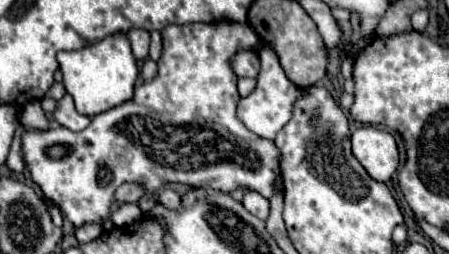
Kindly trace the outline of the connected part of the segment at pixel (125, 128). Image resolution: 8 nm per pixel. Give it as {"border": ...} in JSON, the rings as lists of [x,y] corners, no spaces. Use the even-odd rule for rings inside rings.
{"border":[[[186,23],[186,25],[168,25],[162,29],[164,51],[158,61],[158,75],[150,83],[140,85],[134,91],[134,97],[118,107],[112,107],[104,113],[92,117],[92,123],[84,131],[70,131],[66,127],[34,131],[22,131],[22,155],[28,165],[32,181],[42,189],[44,197],[54,201],[64,217],[74,227],[84,225],[102,225],[104,231],[112,229],[112,201],[114,191],[124,181],[140,181],[146,185],[148,195],[140,201],[142,209],[150,209],[156,203],[152,195],[168,181],[194,185],[194,187],[214,187],[220,191],[232,193],[236,187],[254,189],[266,199],[274,193],[284,193],[284,183],[280,175],[280,153],[274,141],[262,139],[248,131],[242,121],[236,117],[236,101],[240,99],[236,81],[238,77],[230,69],[230,57],[238,49],[258,51],[258,35],[250,25],[242,23]],[[146,87],[144,101],[140,101],[140,89]]]}

